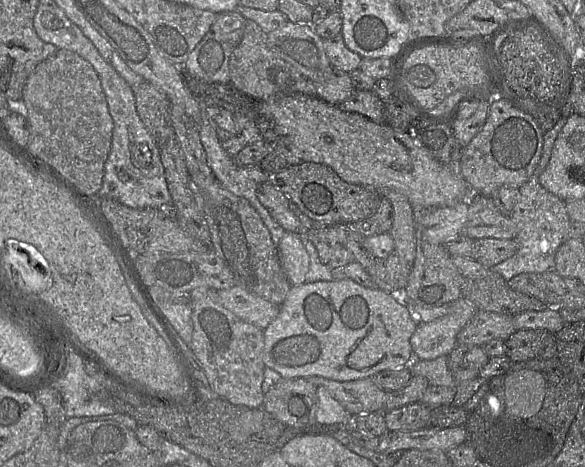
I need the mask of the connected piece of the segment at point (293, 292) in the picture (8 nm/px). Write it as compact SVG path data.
M351 279L291 286L277 317L264 329L263 362L284 379L322 377L335 381L373 378L381 371L409 367L415 359L410 339L418 320L400 295L363 287Z

